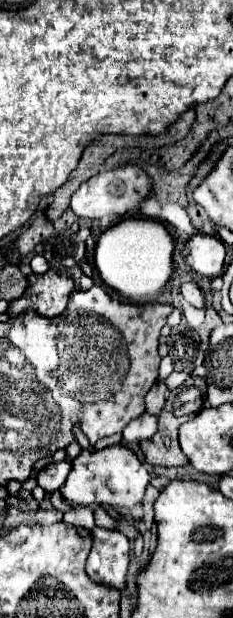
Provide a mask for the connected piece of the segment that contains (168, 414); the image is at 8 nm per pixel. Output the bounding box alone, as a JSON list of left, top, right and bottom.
[139,401,189,467]

